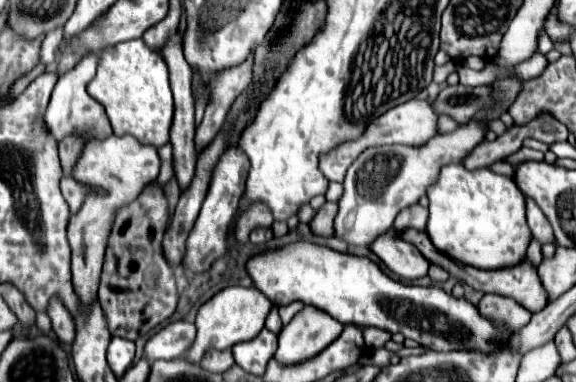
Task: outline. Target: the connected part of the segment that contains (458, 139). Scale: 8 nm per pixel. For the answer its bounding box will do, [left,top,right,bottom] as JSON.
[335,114,493,246]

